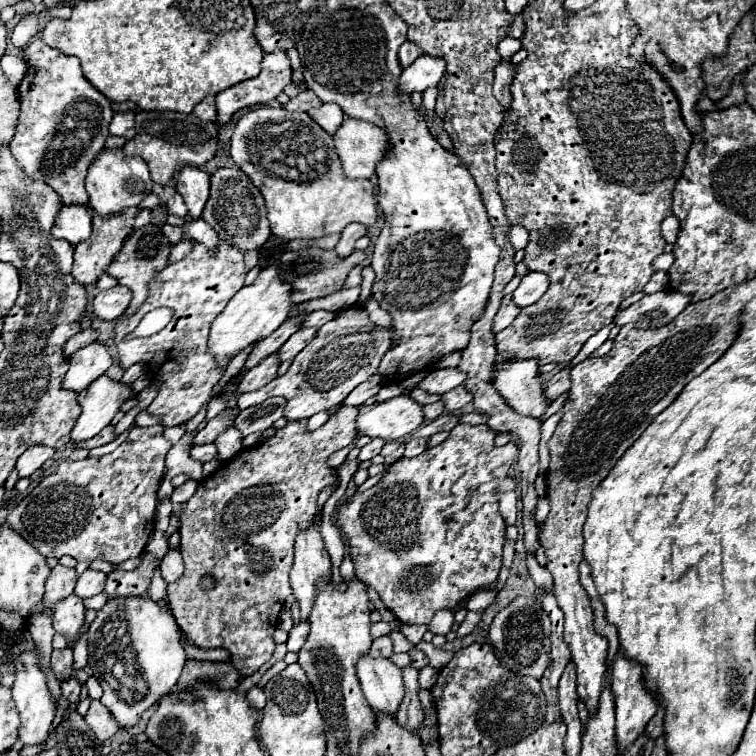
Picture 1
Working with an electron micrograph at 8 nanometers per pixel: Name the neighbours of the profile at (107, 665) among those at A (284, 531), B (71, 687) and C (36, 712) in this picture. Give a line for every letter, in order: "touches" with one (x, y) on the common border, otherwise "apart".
A: touches (173, 616)
B: apart
C: apart

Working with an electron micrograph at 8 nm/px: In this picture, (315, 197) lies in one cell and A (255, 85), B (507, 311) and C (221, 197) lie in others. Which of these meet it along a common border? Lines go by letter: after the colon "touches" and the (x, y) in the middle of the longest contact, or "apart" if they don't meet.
A: touches (255, 106)
B: apart
C: touches (260, 192)

